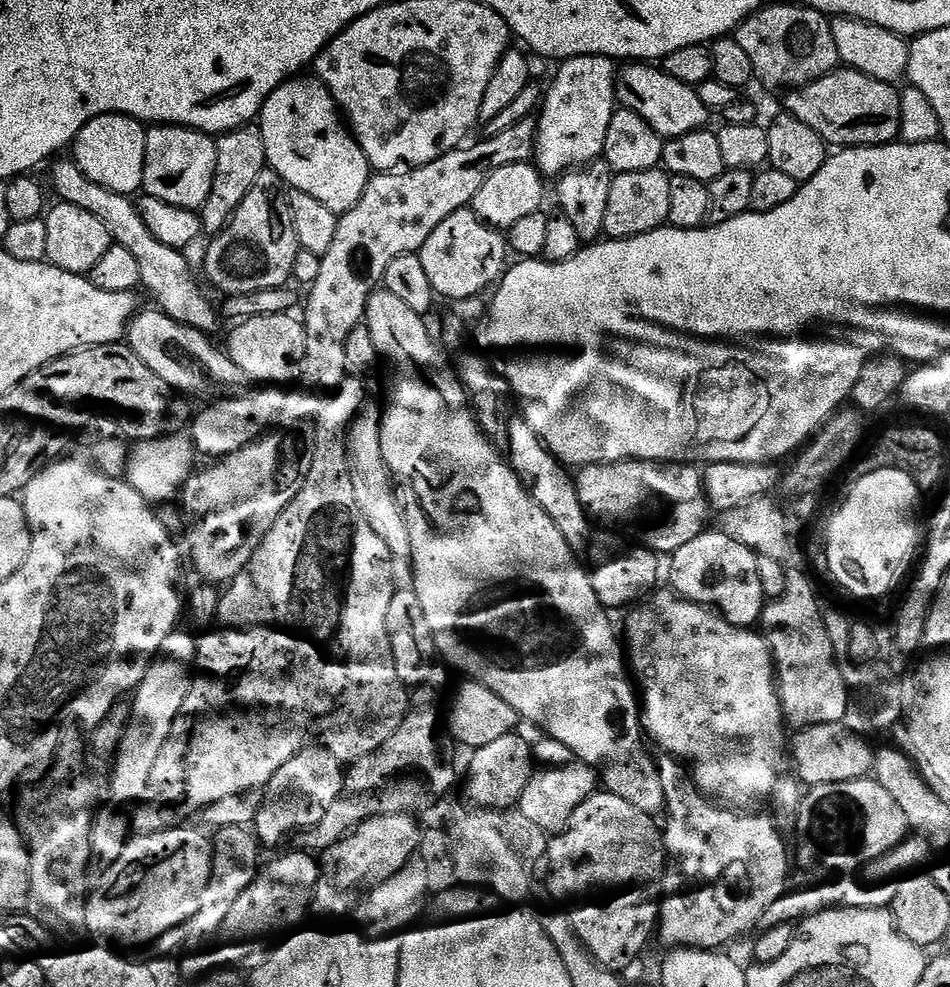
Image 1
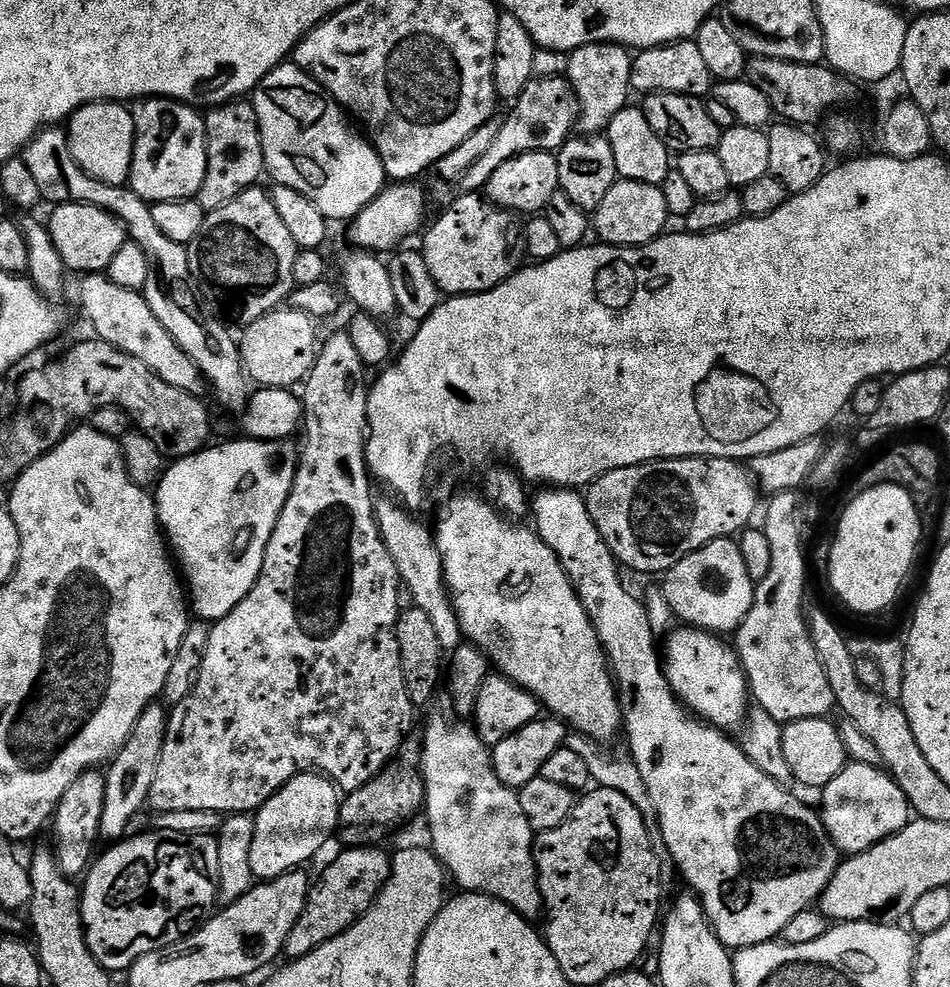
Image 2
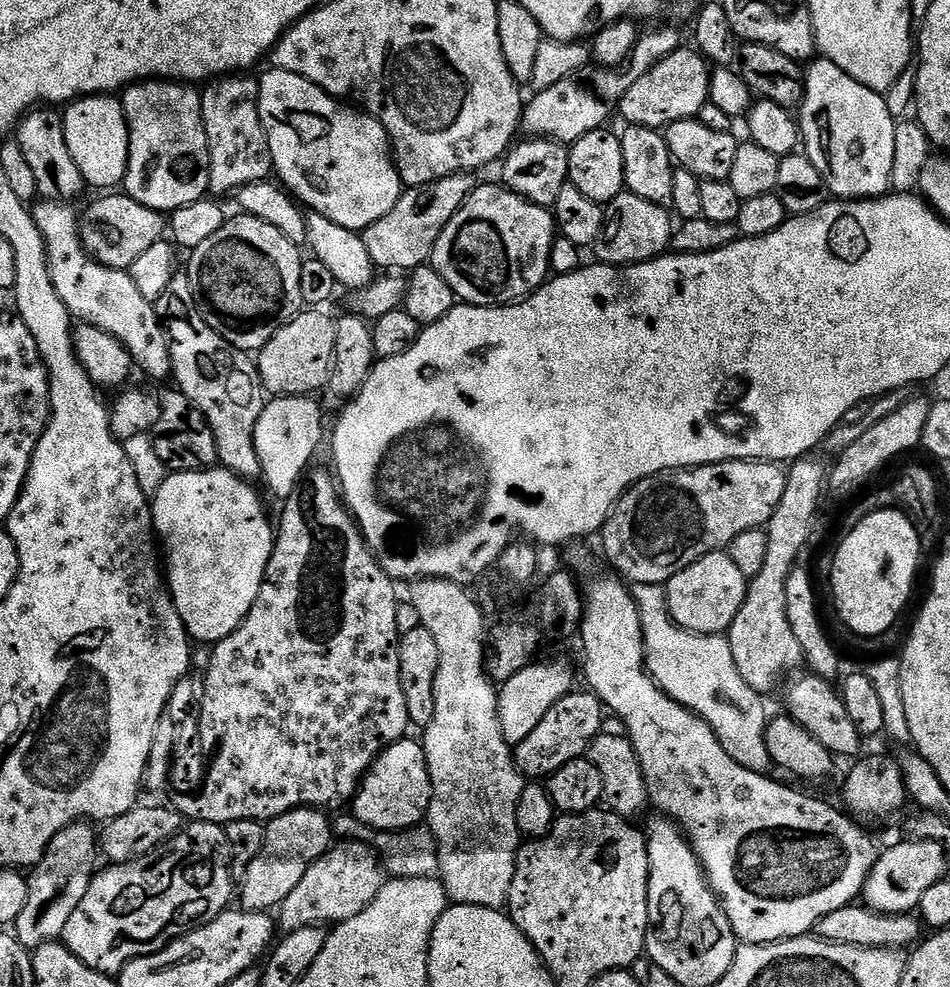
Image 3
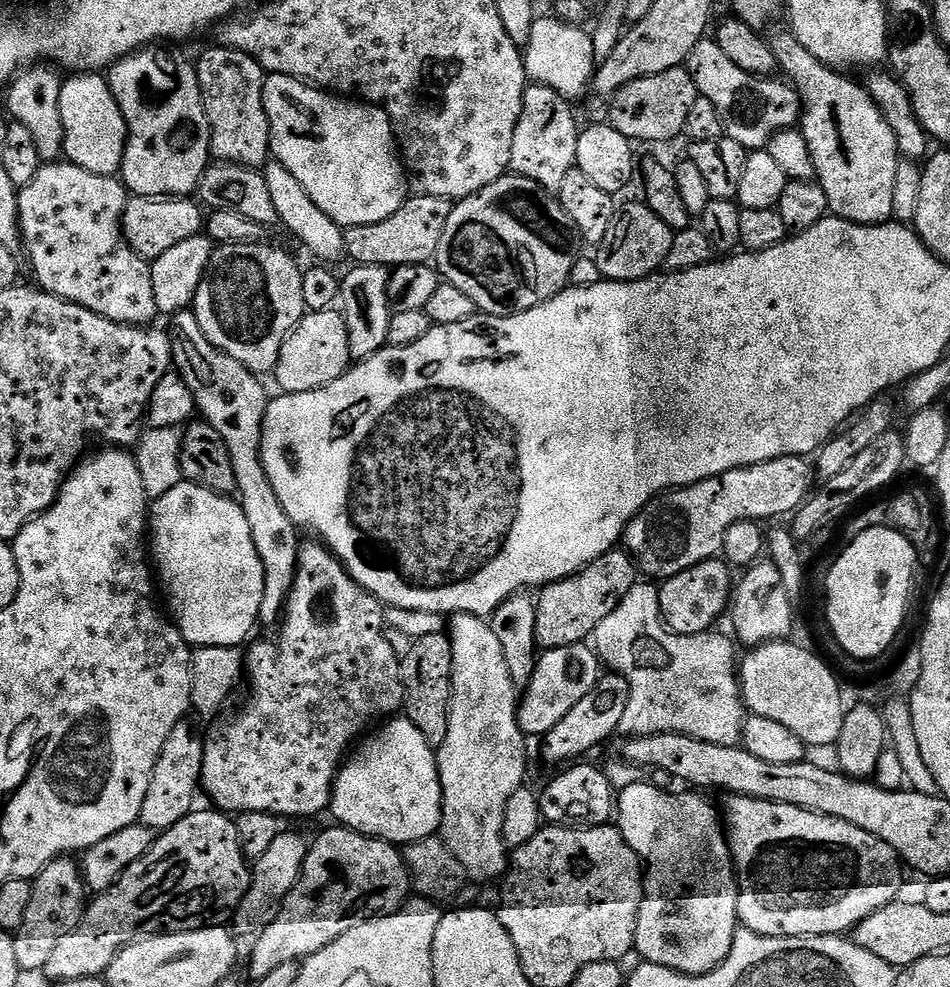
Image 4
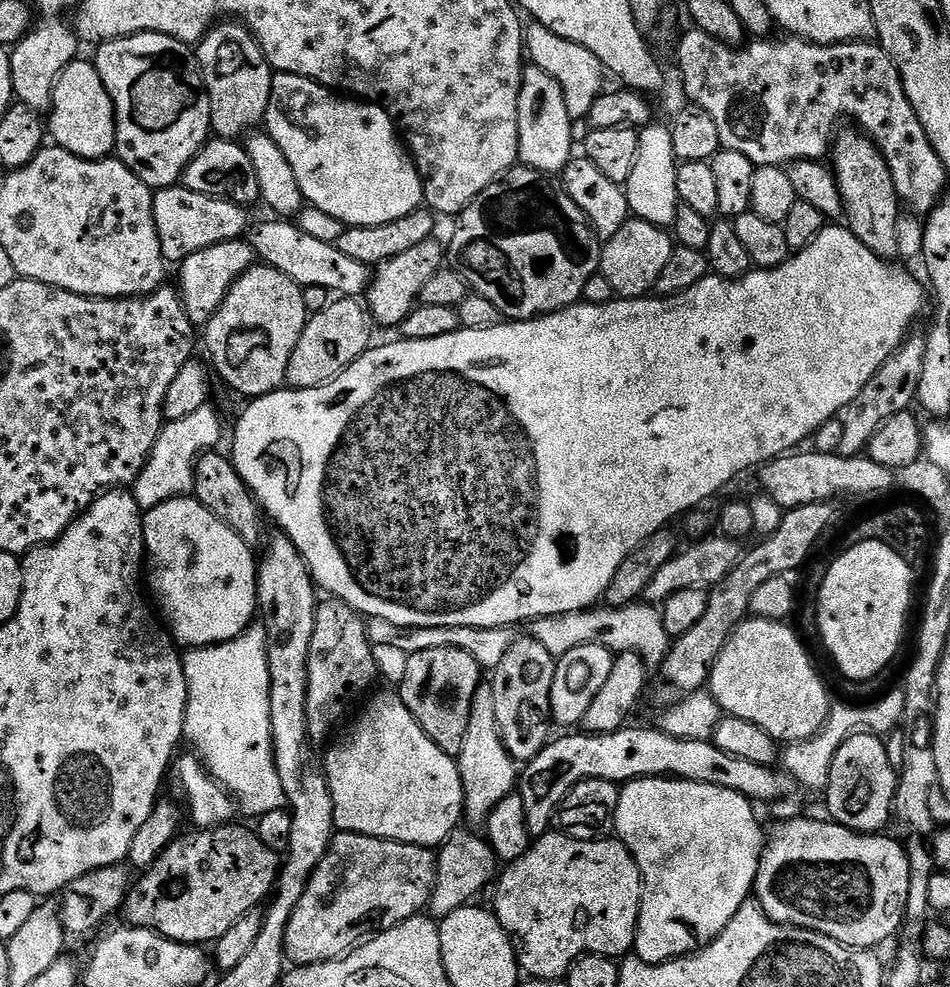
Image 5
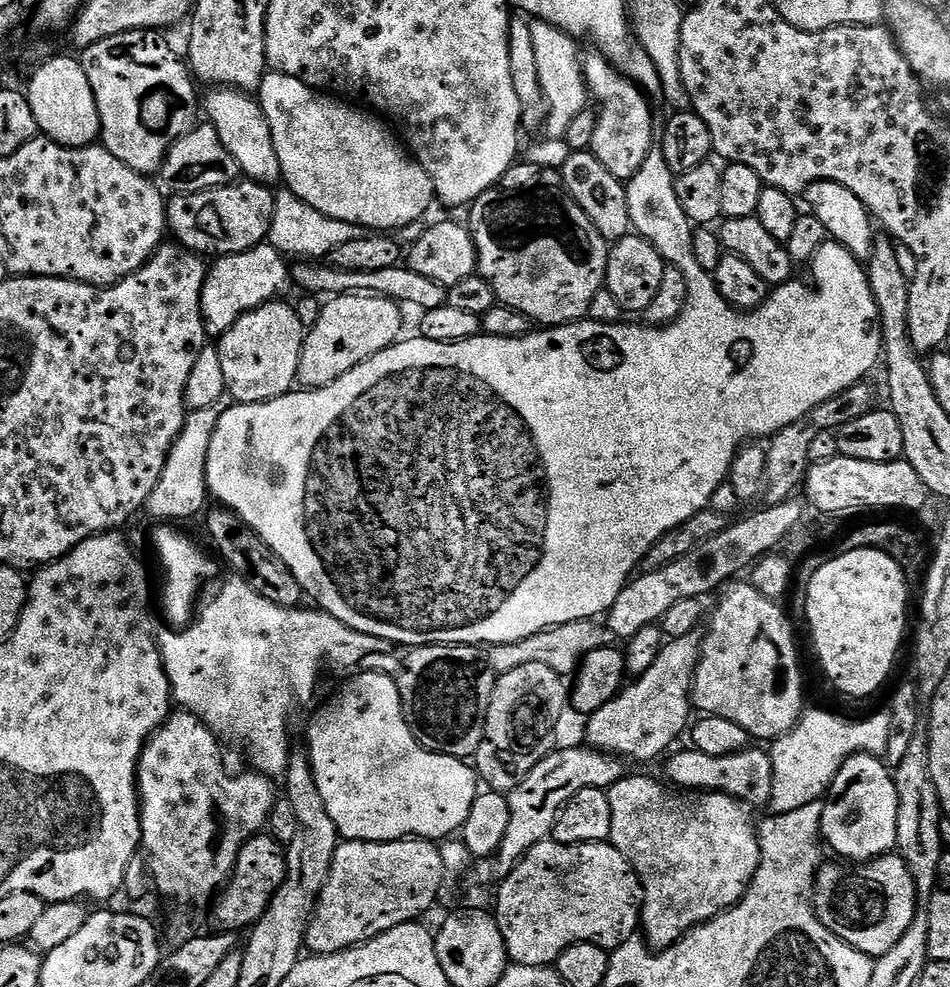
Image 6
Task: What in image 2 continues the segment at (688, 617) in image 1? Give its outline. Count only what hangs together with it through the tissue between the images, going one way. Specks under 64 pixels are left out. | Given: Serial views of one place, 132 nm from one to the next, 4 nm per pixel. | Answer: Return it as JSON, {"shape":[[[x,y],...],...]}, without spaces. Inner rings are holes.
{"shape":[[[678,628],[669,631],[666,636],[668,641],[662,644],[664,676],[672,687],[672,693],[693,716],[700,717],[705,724],[721,730],[739,729],[748,718],[750,693],[748,679],[740,667],[735,647],[731,643],[723,644],[719,635],[702,632],[699,628]]]}

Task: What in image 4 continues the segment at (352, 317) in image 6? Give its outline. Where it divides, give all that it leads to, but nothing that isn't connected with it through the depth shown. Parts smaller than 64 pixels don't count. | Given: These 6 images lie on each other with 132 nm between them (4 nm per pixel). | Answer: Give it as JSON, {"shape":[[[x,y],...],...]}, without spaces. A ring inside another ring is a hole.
{"shape":[[[336,310],[309,311],[286,338],[278,354],[274,377],[280,383],[281,393],[313,392],[337,380],[349,367],[350,346],[343,315]]]}

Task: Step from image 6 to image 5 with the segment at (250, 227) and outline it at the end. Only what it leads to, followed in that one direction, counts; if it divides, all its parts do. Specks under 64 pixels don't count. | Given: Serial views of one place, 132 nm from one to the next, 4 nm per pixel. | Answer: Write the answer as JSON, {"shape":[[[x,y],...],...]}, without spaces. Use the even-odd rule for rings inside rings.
{"shape":[[[183,186],[159,189],[152,197],[154,226],[160,245],[164,251],[165,261],[182,262],[198,250],[218,246],[222,242],[239,240],[249,231],[250,219],[243,207],[229,200],[219,200],[206,194],[198,194]]]}

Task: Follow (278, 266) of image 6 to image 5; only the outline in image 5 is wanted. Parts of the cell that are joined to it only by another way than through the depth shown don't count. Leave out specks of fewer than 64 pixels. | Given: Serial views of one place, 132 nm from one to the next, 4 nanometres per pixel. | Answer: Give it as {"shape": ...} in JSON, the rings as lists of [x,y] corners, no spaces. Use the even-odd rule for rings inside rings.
{"shape":[[[241,238],[198,250],[198,254],[190,254],[190,258],[182,261],[179,265],[178,291],[192,325],[207,326],[212,321],[212,316],[222,306],[230,286],[247,268],[253,267],[255,260],[256,251],[249,246],[247,239]]]}

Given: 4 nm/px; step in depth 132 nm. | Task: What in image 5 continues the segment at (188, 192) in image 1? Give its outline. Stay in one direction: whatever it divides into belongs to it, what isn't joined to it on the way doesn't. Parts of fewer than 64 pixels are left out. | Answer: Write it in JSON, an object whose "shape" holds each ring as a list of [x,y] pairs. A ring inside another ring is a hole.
{"shape":[[[143,32],[107,40],[95,49],[94,63],[116,111],[115,155],[150,189],[170,188],[181,183],[186,166],[204,149],[212,132],[210,98],[200,77],[200,64],[191,47],[166,34]]]}

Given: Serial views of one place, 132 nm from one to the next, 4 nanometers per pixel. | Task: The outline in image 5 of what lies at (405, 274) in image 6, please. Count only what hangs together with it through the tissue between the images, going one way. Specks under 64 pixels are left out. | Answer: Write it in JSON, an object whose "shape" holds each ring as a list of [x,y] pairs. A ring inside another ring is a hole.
{"shape":[[[268,219],[272,220],[264,220],[261,224],[253,223],[246,236],[249,246],[256,251],[257,261],[263,262],[267,267],[278,270],[282,274],[286,274],[286,278],[290,278],[303,289],[322,286],[322,290],[326,290],[329,294],[335,294],[340,298],[360,298],[367,293],[370,279],[369,265],[354,262],[354,258],[346,258],[346,254],[342,254],[342,250],[338,250],[335,244],[322,242],[322,238],[314,238],[310,234],[306,234],[291,219]]]}

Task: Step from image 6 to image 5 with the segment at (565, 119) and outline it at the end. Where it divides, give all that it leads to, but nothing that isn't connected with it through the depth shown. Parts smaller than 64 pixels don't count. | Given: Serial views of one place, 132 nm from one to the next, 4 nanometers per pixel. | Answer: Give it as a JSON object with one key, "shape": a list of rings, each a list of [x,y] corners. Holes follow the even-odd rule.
{"shape":[[[535,22],[529,23],[526,28],[526,52],[531,63],[546,70],[546,74],[550,74],[554,82],[558,82],[558,86],[562,88],[562,98],[566,98],[566,110],[572,115],[573,121],[580,122],[587,118],[590,106],[594,106],[594,102],[606,88],[606,69],[602,62],[586,47],[572,44]]]}

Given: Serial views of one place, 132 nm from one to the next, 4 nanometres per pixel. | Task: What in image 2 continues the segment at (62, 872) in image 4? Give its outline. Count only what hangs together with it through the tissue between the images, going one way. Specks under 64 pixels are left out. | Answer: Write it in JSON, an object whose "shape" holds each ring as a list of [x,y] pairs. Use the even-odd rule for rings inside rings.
{"shape":[[[93,770],[82,774],[78,778],[78,782],[74,782],[74,786],[70,786],[70,790],[60,799],[60,805],[56,807],[54,817],[56,844],[54,843],[54,851],[56,861],[69,878],[83,877],[97,855],[96,840],[101,839],[100,827],[102,826],[102,810],[105,802],[105,773],[100,770]]]}

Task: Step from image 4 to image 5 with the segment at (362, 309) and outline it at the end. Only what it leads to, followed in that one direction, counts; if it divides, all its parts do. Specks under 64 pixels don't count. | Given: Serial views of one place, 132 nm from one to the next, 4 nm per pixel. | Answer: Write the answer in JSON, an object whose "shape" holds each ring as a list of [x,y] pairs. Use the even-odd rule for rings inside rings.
{"shape":[[[433,238],[426,242],[418,242],[414,250],[405,250],[403,254],[375,265],[368,282],[366,311],[379,327],[381,324],[384,328],[399,329],[402,321],[410,315],[419,301],[422,286],[426,286],[426,282],[434,278],[434,274],[438,274],[440,268],[445,267],[446,248],[443,243],[439,244],[438,240]]]}

